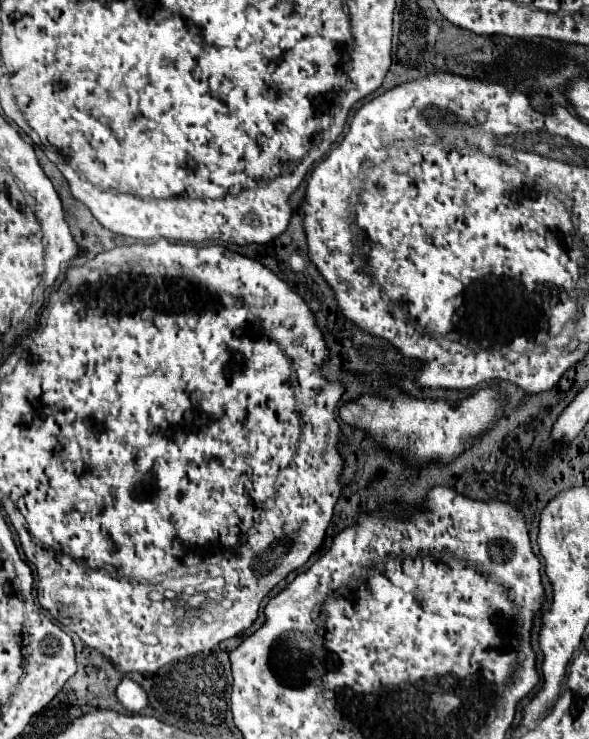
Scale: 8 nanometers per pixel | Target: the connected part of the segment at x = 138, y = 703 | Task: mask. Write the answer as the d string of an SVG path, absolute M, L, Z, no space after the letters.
M122 679L122 683L116 687L116 697L124 705L124 709L128 709L132 713L142 711L148 703L148 697L142 691L142 687L138 683L134 683L132 679Z

